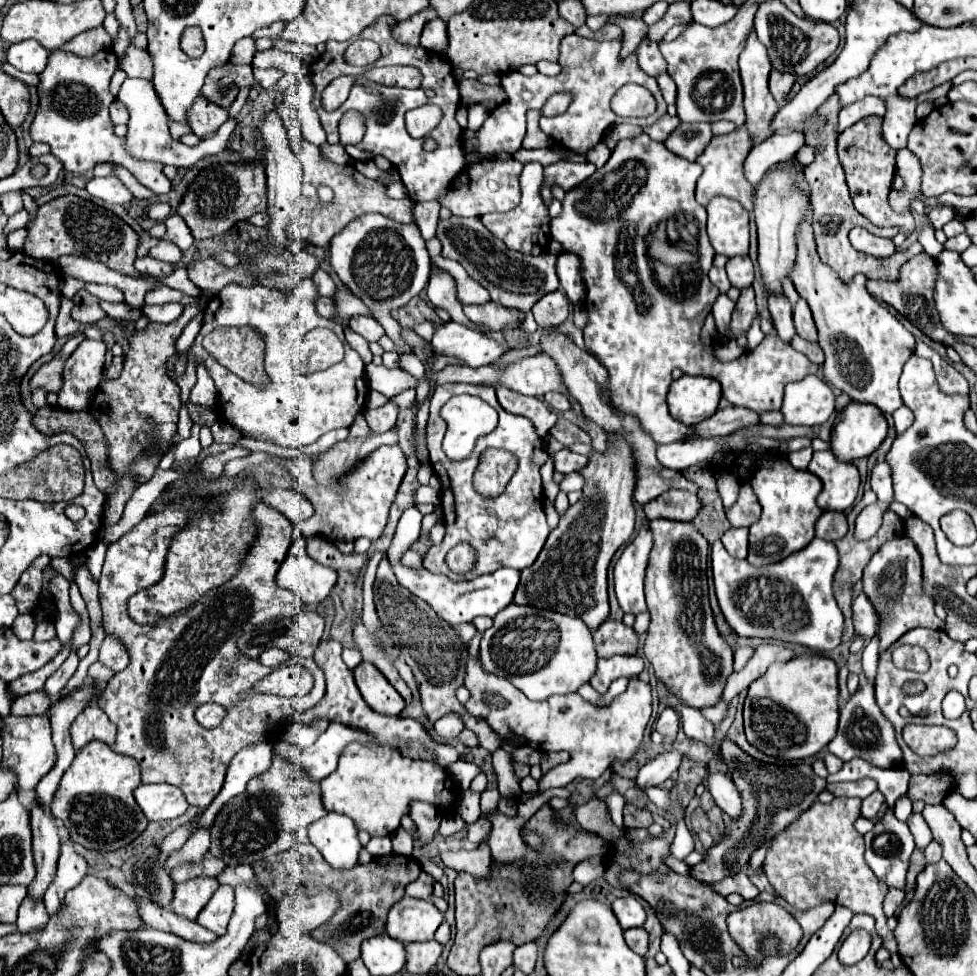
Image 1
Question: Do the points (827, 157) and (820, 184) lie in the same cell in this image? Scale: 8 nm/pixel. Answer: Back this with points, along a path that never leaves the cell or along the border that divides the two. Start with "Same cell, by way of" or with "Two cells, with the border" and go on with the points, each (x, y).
Same cell, by way of (825, 170)

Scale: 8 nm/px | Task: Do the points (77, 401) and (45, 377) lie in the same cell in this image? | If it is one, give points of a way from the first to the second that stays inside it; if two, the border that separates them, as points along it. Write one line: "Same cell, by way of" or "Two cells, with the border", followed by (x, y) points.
Two cells, with the border (57, 394), (62, 387), (62, 372), (67, 359), (85, 339)

